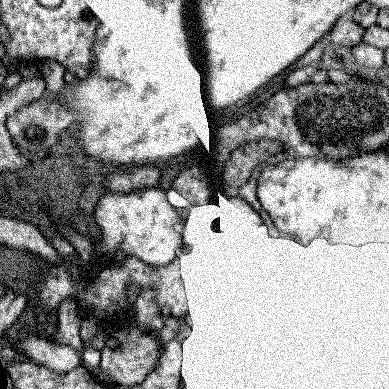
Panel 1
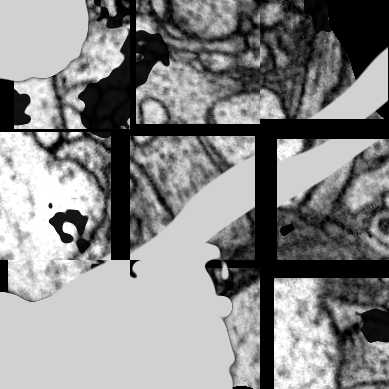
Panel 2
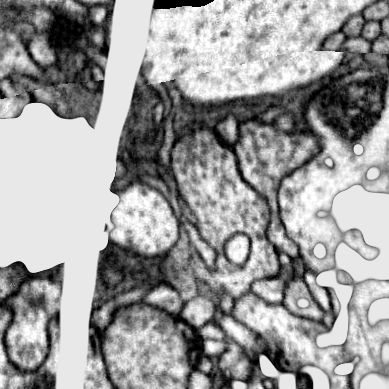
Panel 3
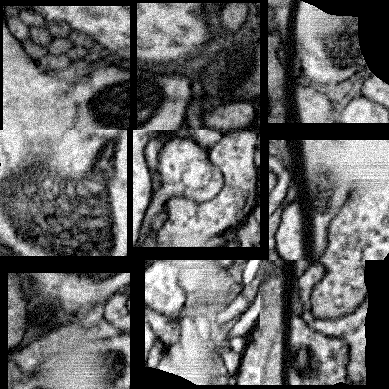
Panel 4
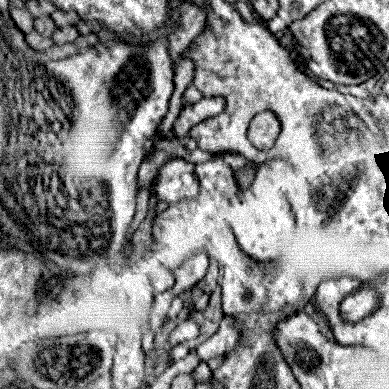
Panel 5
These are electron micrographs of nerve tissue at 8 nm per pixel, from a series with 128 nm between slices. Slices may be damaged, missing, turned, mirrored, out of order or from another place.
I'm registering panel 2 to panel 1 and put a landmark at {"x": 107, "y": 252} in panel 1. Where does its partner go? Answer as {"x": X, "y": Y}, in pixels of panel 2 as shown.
{"x": 264, "y": 85}

